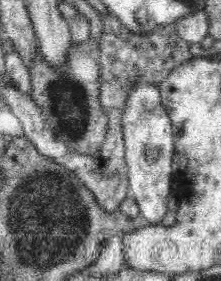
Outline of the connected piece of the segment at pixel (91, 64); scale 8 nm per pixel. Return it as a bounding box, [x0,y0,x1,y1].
[28,41,108,155]

